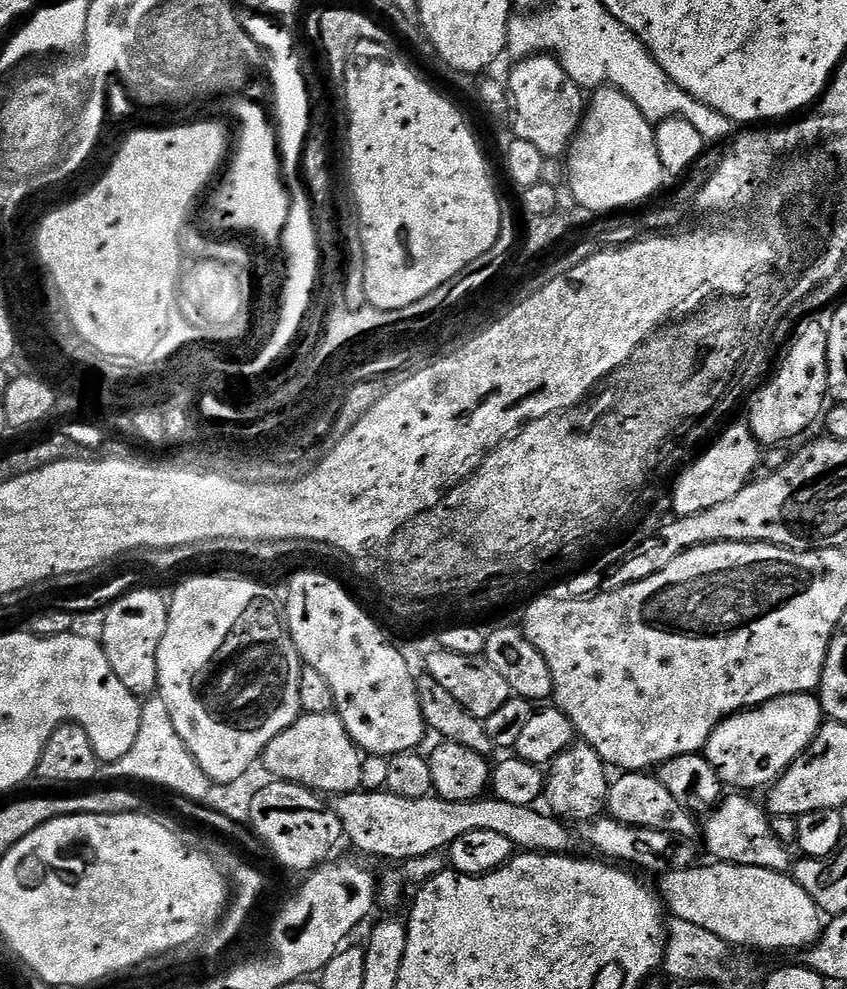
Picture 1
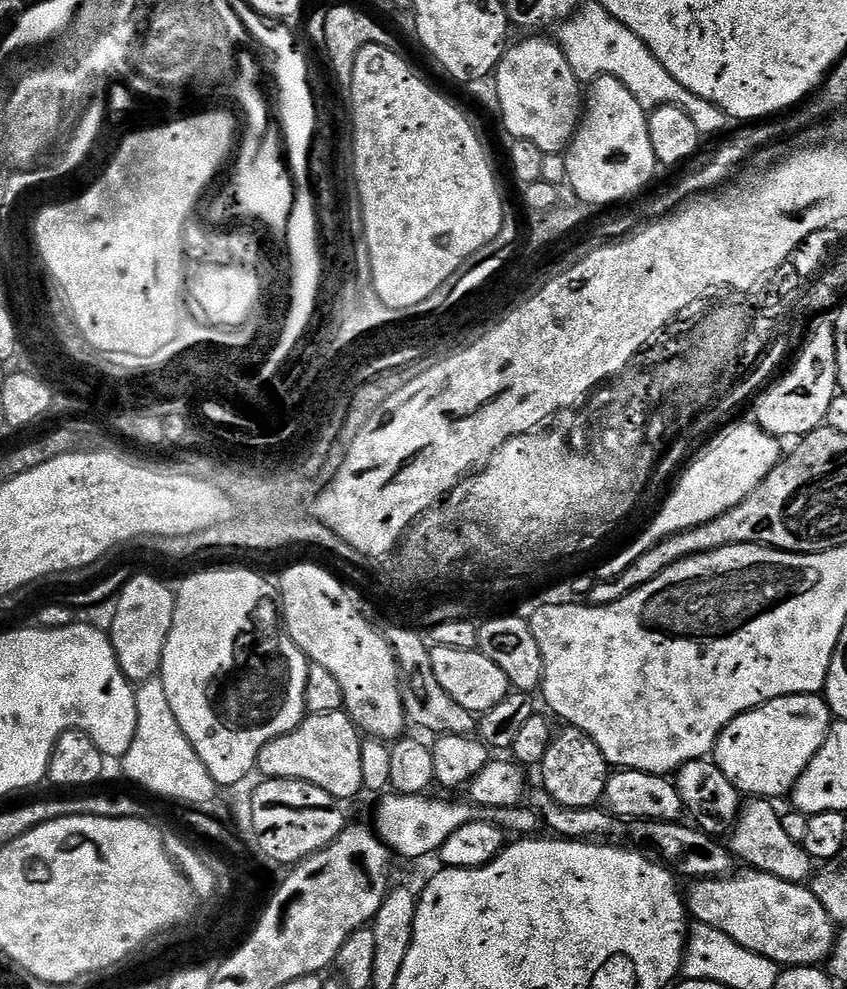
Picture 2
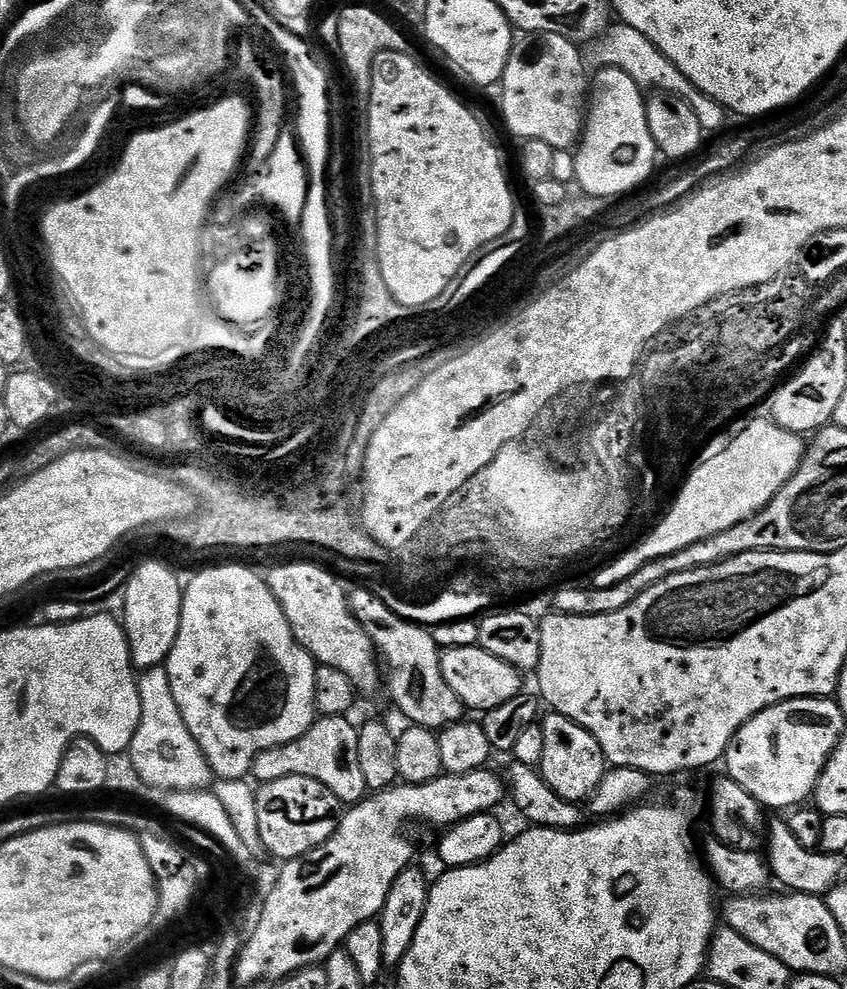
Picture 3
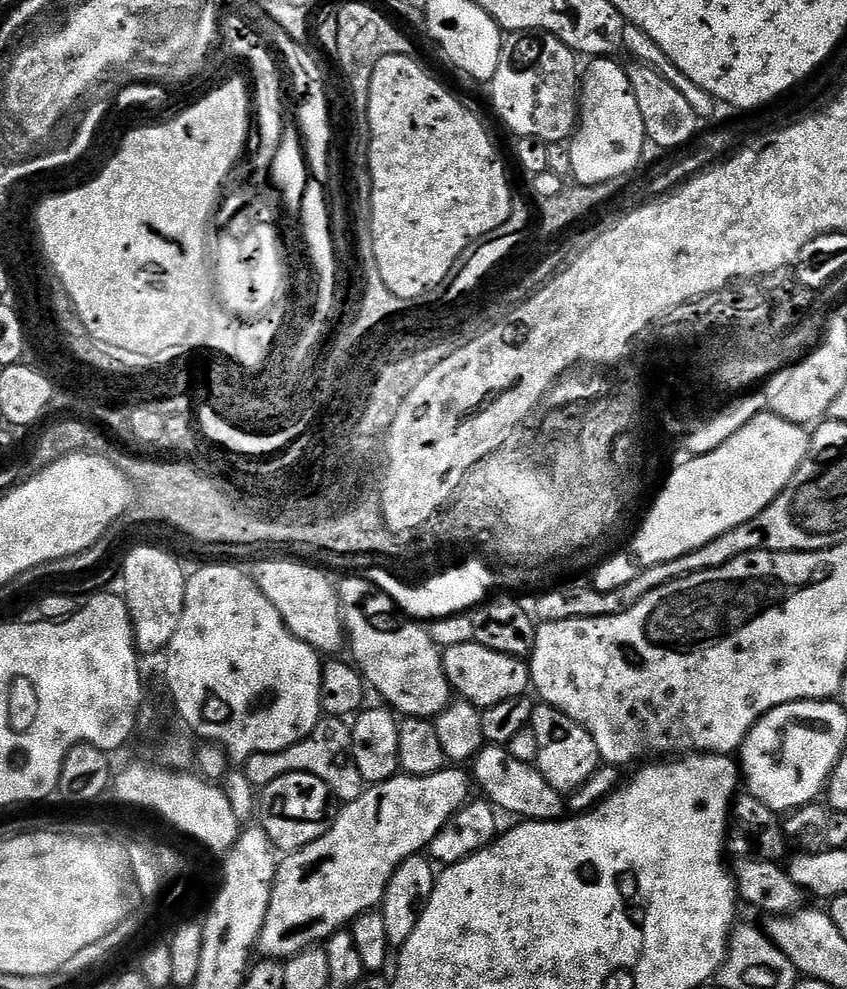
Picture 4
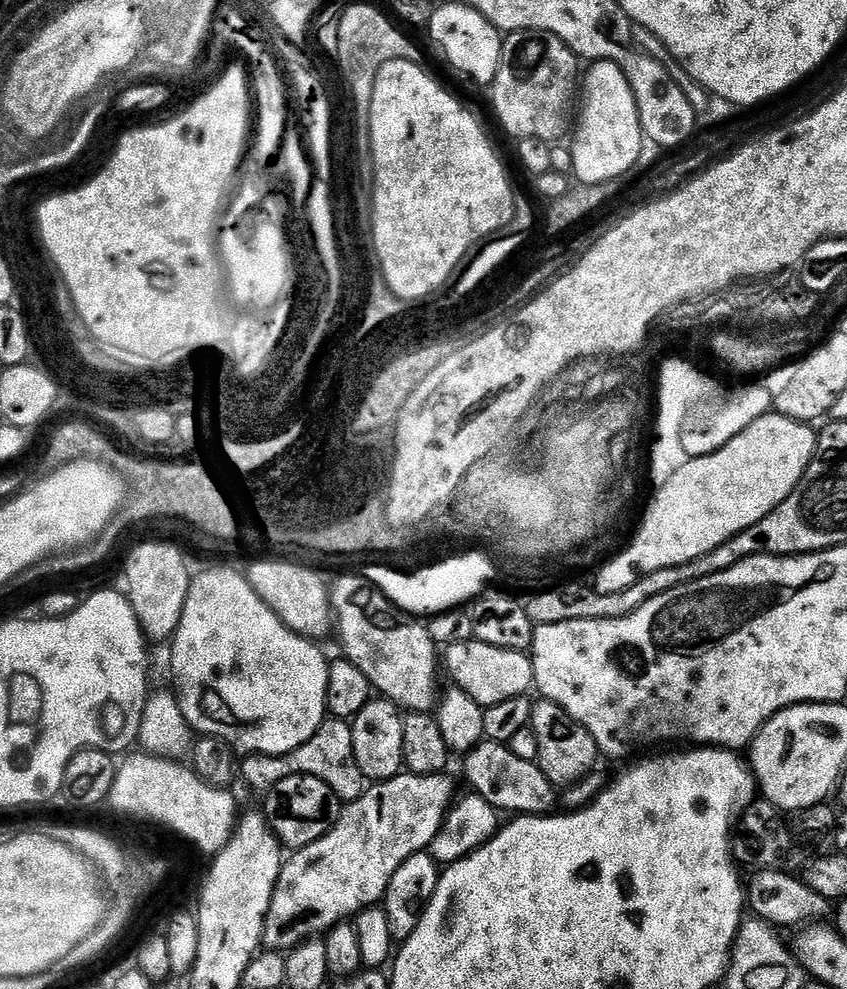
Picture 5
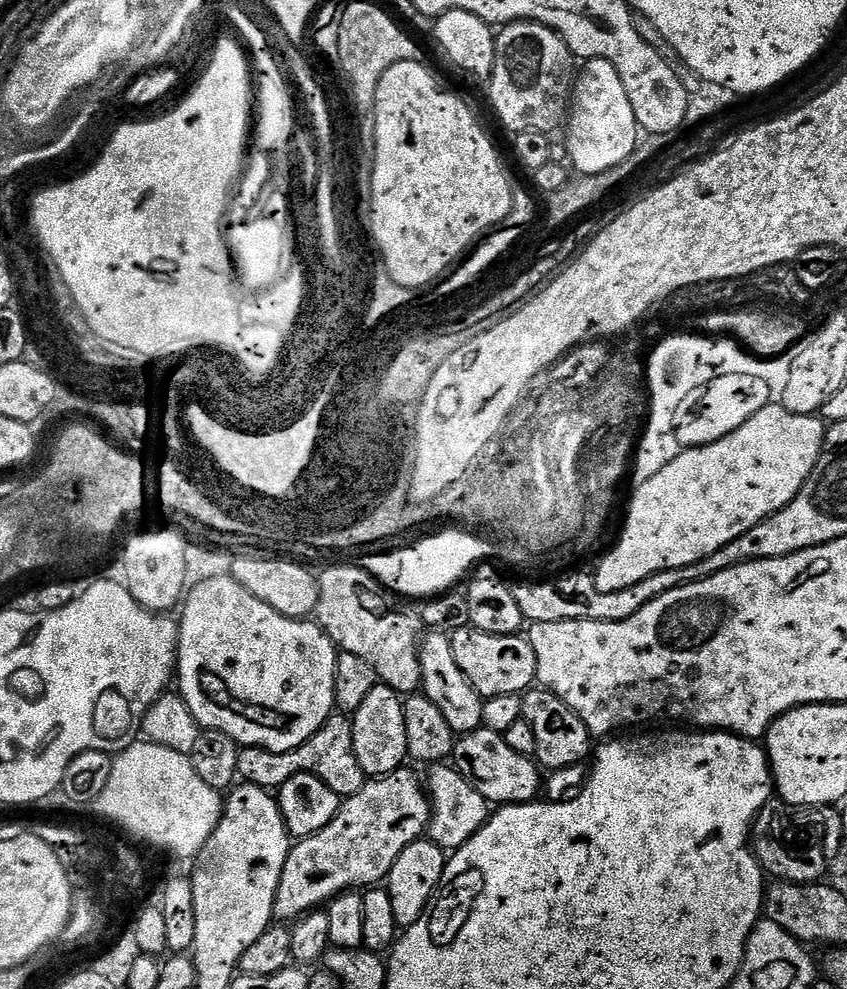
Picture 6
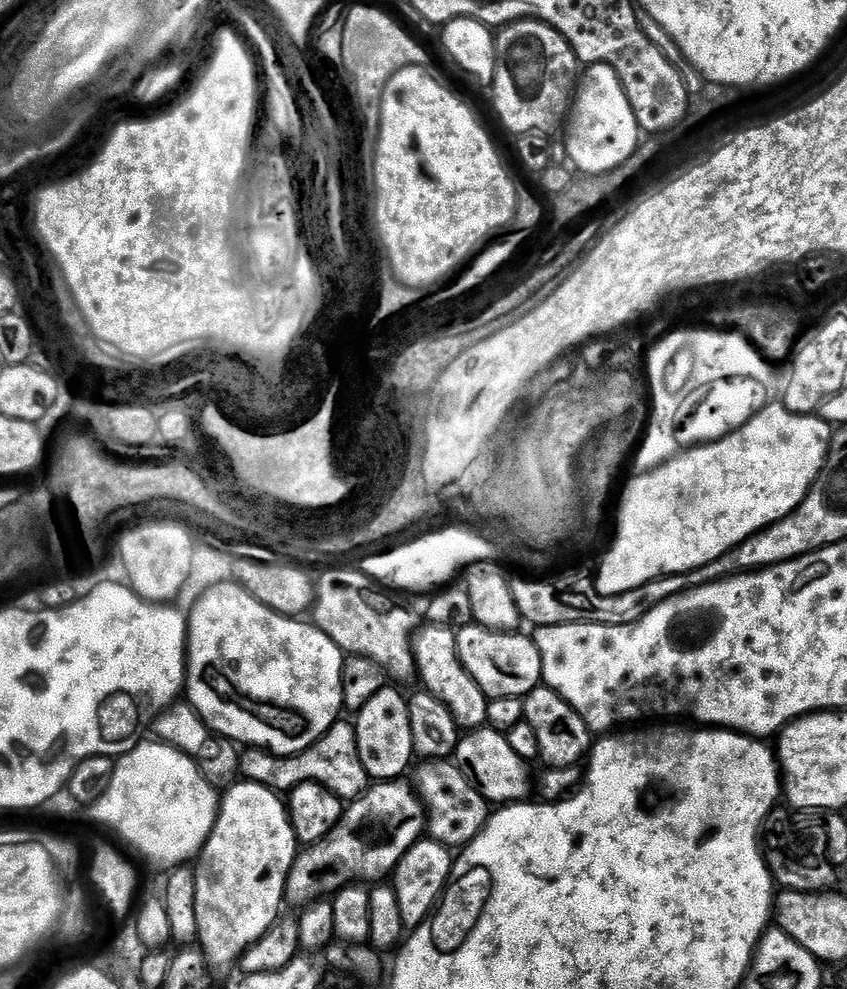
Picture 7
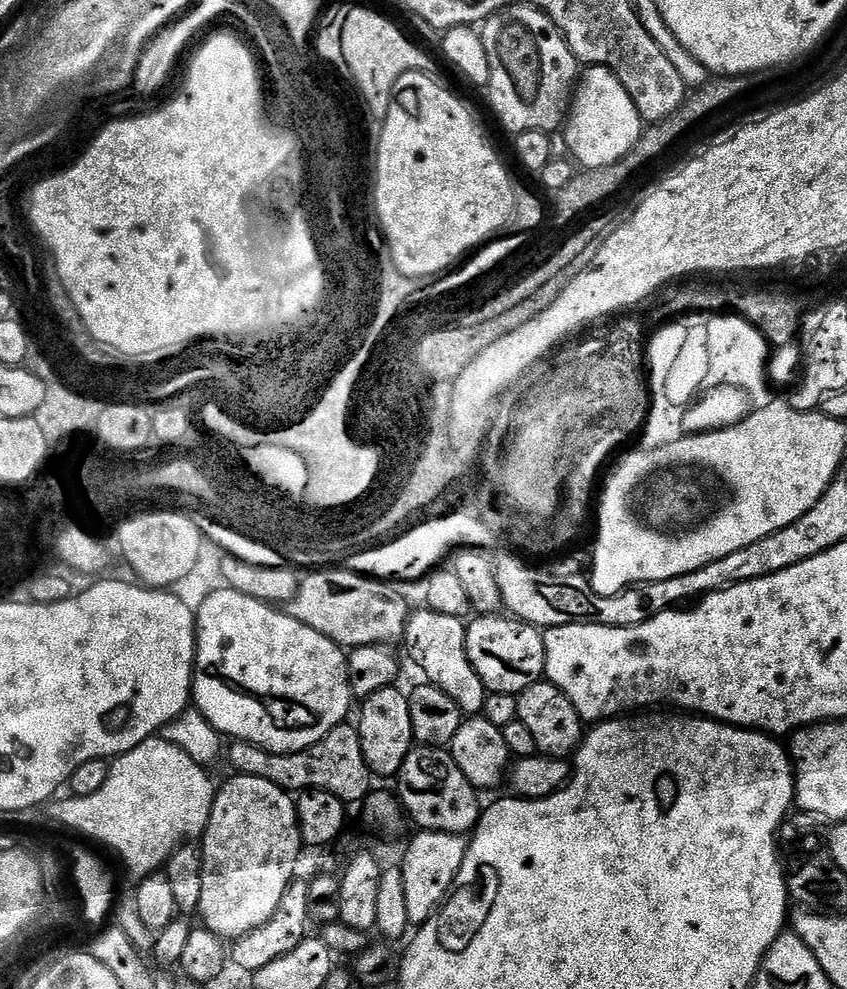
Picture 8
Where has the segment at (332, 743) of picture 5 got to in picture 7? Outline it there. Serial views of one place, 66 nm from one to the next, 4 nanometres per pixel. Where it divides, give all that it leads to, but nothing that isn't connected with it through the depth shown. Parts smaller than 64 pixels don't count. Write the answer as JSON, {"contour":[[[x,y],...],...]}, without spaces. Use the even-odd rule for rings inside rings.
{"contour":[[[337,722],[318,742],[293,756],[276,756],[262,748],[245,747],[239,753],[239,775],[253,780],[272,791],[287,794],[300,784],[321,784],[341,800],[351,802],[363,796],[370,787],[370,779],[358,754],[358,738],[351,723]]]}

